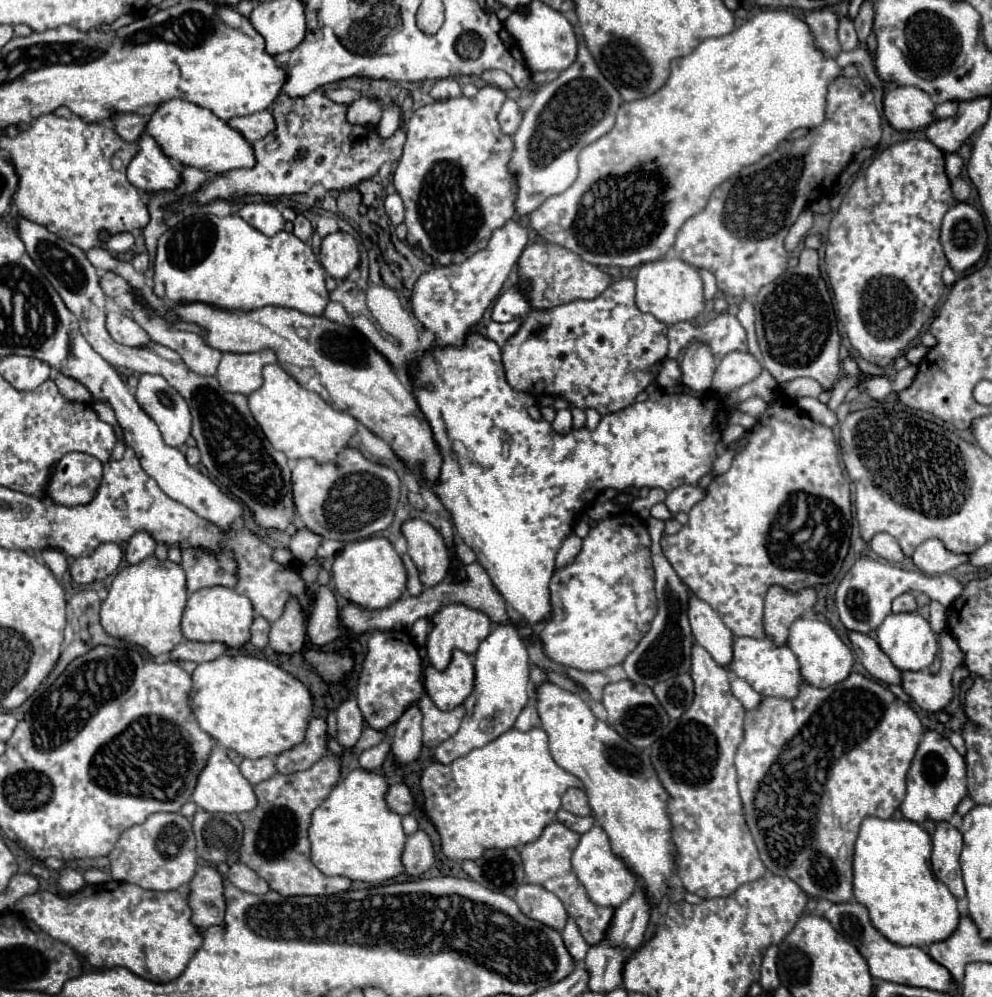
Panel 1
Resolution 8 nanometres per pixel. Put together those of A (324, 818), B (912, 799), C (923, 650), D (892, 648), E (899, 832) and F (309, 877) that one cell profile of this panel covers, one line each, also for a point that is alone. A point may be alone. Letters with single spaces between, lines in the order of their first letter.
A
B
C D
E
F

